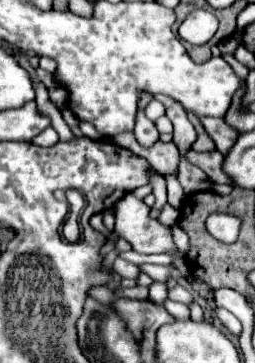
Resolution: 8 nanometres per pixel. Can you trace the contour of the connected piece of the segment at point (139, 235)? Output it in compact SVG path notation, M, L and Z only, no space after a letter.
M126 194L116 204L116 228L120 238L132 244L132 250L140 254L176 254L172 240L172 228L160 220L150 218L150 208L142 201Z

